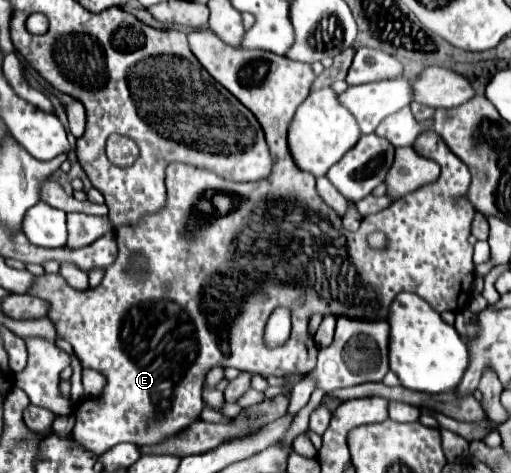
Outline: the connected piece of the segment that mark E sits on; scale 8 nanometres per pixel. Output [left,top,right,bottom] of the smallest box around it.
[30,28,476,456]

